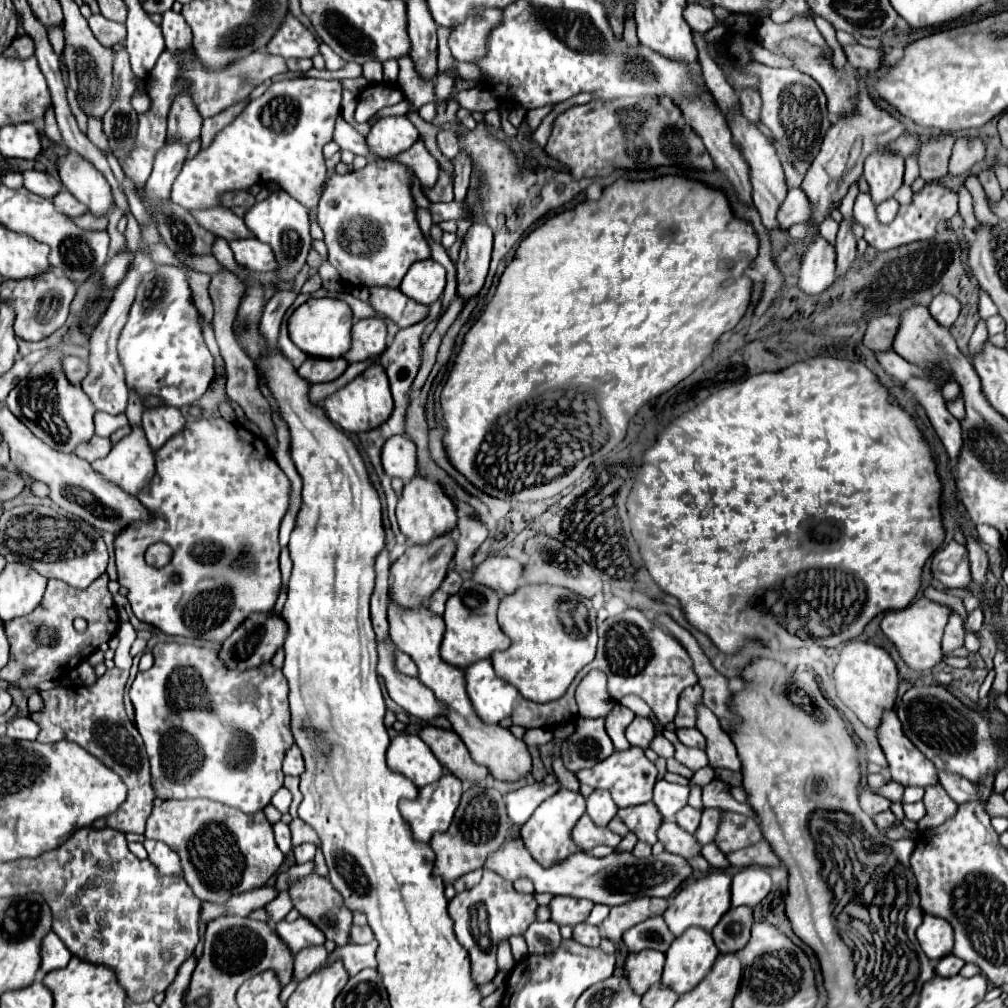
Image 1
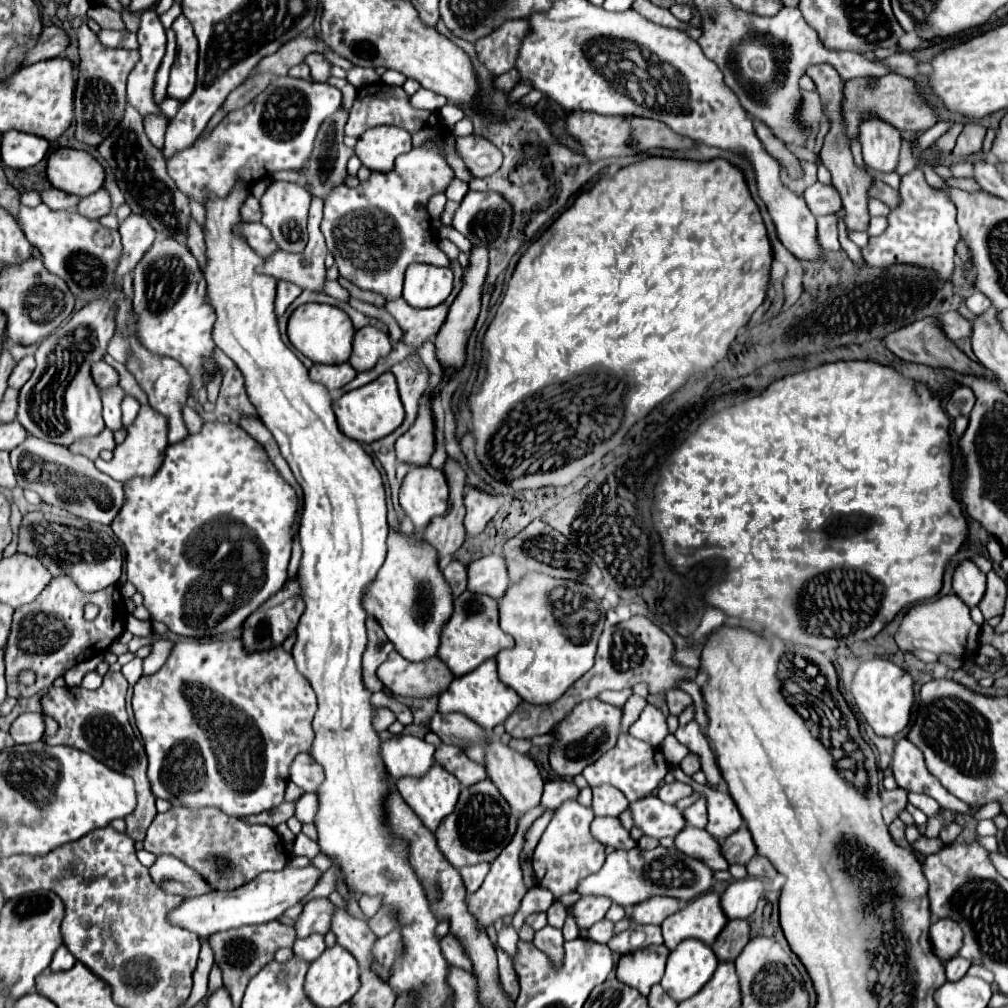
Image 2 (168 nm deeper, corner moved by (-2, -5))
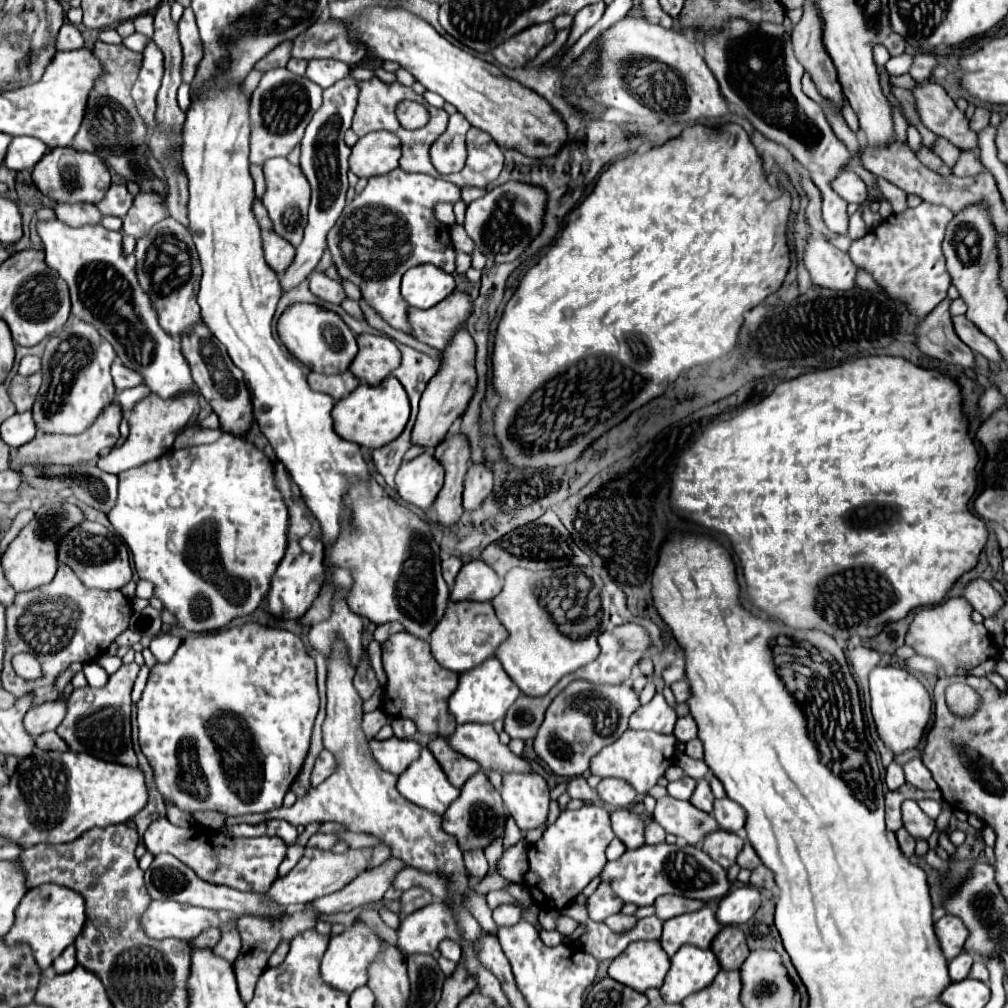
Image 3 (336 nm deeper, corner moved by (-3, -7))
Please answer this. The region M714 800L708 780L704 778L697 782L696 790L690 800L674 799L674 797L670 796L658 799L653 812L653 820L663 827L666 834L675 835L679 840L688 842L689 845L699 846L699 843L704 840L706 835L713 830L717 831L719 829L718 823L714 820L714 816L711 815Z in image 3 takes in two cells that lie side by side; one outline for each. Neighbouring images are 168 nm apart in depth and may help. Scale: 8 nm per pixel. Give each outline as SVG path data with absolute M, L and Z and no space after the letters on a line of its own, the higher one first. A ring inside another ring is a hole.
M704 778L697 782L696 790L689 801L694 807L697 807L699 811L704 811L706 814L712 814L714 800L715 798L712 794L708 780Z
M660 798L653 813L654 822L662 826L666 834L675 835L689 845L699 846L706 835L719 829L713 815L699 811L689 800Z

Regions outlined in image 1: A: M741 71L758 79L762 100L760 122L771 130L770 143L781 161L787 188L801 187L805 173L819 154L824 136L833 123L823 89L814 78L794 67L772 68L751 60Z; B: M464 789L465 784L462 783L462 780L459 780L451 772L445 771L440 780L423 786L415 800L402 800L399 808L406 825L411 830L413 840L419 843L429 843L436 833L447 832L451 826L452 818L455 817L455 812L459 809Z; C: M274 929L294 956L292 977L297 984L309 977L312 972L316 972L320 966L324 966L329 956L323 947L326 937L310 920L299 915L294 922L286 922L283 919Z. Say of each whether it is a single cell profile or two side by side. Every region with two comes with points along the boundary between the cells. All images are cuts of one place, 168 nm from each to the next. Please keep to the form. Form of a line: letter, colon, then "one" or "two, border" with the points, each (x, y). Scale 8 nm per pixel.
A: one
B: one
C: two, border (322, 945), (309, 945), (294, 957)

